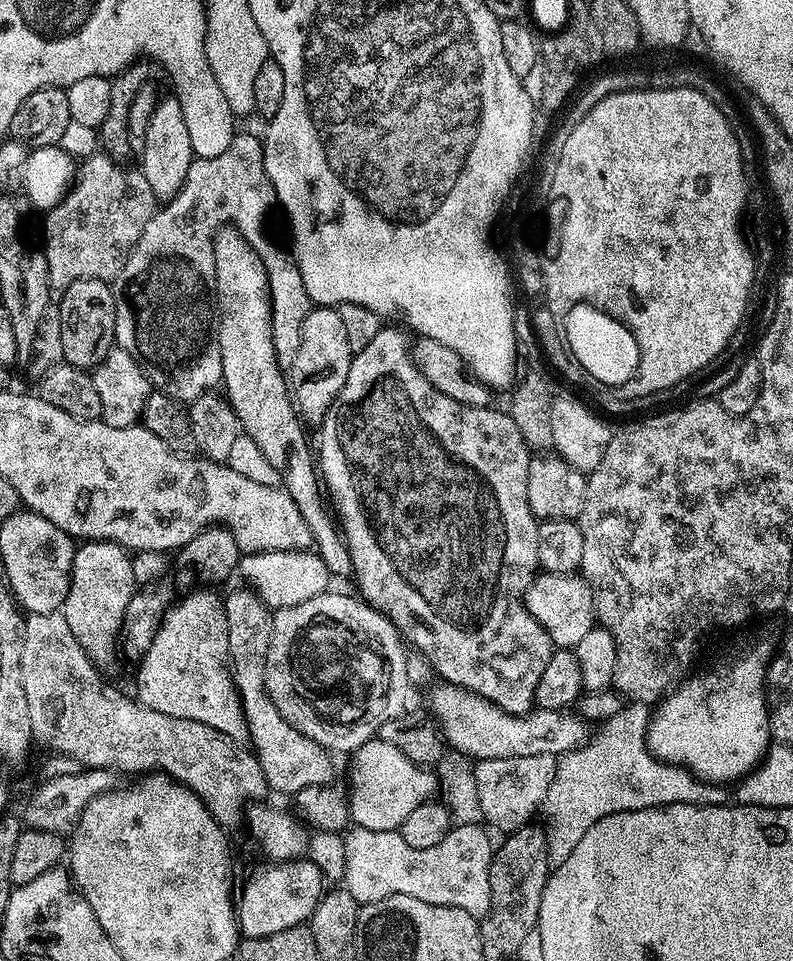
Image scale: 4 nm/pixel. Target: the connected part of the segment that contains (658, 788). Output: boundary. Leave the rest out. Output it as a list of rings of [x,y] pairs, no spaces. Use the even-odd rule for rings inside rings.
[[[628,702],[618,710],[613,717],[603,721],[600,728],[591,733],[590,739],[580,747],[565,752],[556,762],[554,782],[550,782],[550,790],[546,794],[542,805],[543,823],[548,833],[548,863],[553,869],[562,866],[566,858],[582,842],[582,834],[594,826],[602,818],[619,812],[642,810],[643,808],[657,808],[667,804],[722,804],[725,803],[725,789],[718,784],[709,784],[698,779],[693,772],[681,768],[678,764],[665,764],[657,756],[653,756],[648,748],[646,739],[650,708],[647,704]]]

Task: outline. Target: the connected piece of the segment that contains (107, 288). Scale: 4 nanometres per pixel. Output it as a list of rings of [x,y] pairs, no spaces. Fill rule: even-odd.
[[[82,278],[69,288],[63,289],[61,296],[64,297],[58,301],[58,307],[62,326],[63,363],[91,370],[104,361],[106,354],[116,344],[115,298],[112,295],[112,285],[106,280]]]

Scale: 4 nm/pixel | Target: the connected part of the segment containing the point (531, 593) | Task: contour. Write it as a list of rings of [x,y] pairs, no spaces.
[[[541,571],[525,590],[524,605],[530,615],[550,634],[553,645],[560,650],[575,649],[576,644],[590,632],[596,620],[596,607],[592,601],[592,588],[583,575],[567,576],[564,572]]]

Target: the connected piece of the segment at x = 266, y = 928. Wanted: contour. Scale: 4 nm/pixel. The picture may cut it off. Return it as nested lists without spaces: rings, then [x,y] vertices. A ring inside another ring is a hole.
[[[309,858],[264,862],[248,876],[244,885],[239,885],[235,901],[236,921],[241,937],[257,940],[282,930],[307,925],[312,919],[316,903],[326,891],[326,881],[318,866]]]

